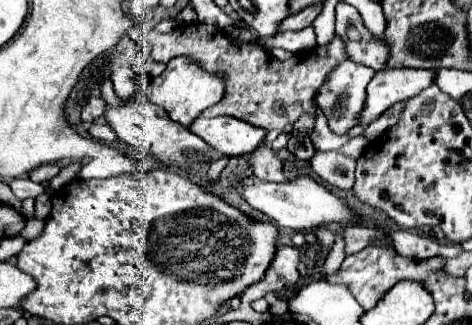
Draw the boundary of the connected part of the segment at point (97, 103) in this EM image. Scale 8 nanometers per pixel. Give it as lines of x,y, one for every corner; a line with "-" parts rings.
90,98
88,104
82,110
82,120
84,122
94,122
96,118
104,116
104,110
106,110
106,102
102,98

